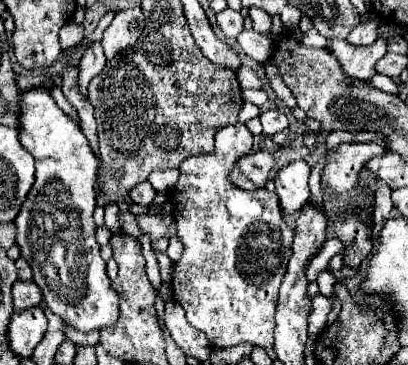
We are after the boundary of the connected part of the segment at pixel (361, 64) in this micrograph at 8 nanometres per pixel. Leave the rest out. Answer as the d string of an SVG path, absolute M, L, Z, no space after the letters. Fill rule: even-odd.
M380 36L370 46L352 46L346 40L330 40L328 50L338 58L342 64L344 74L358 80L370 80L376 74L376 62L388 52L390 40Z

